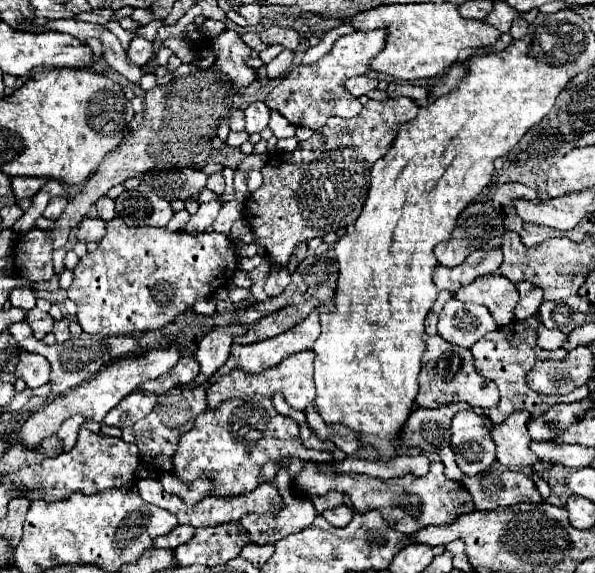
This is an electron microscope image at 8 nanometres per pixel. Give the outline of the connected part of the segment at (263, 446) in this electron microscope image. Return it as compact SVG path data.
M251 396L251 398L231 398L231 402L223 402L223 406L219 406L219 410L205 410L197 416L193 430L189 430L187 434L181 436L179 448L173 456L173 464L175 470L173 474L185 482L191 484L197 478L207 478L215 484L215 496L235 496L235 494L245 494L249 490L253 490L255 486L259 486L259 474L261 468L267 460L279 460L281 456L299 456L299 458L311 458L311 456L323 456L323 462L331 462L333 454L325 454L319 450L309 450L303 446L301 438L299 438L299 424L287 416L281 416L271 398L263 398L263 396Z

